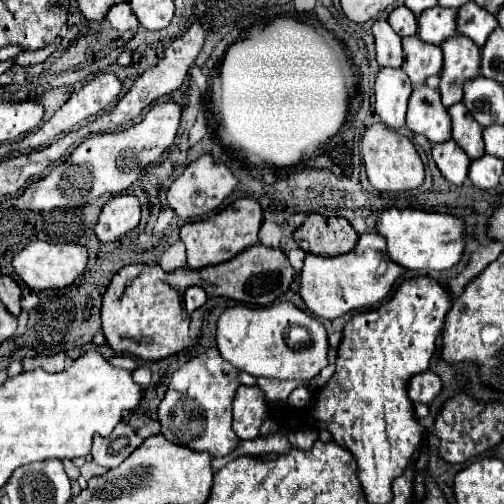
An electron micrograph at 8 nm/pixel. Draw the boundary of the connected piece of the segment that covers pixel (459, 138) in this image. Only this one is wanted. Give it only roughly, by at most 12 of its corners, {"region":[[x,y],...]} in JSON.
{"region":[[463,102],[449,108],[453,140],[471,160],[485,154],[483,128]]}

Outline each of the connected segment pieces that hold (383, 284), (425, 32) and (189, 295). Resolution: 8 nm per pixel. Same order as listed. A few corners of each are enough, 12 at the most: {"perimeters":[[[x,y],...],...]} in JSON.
{"perimeters":[[[381,234],[347,256],[305,256],[301,298],[339,318],[387,298],[405,268]],[[435,6],[419,16],[427,44],[457,34],[457,10]],[[189,286],[183,302],[189,314],[207,300],[205,290]]]}

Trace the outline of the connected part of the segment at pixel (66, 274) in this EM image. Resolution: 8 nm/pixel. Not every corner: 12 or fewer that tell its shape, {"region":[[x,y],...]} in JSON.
{"region":[[33,242],[13,258],[33,290],[65,288],[87,266],[79,244]]}

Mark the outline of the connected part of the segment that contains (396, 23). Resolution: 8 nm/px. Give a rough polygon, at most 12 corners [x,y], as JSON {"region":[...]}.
{"region":[[395,8],[387,22],[401,38],[417,34],[417,16]]}

